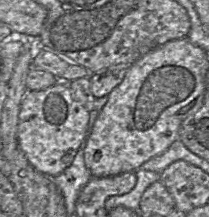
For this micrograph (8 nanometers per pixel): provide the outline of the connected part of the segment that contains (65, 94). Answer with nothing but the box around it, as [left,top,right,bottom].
[18,81,90,177]

